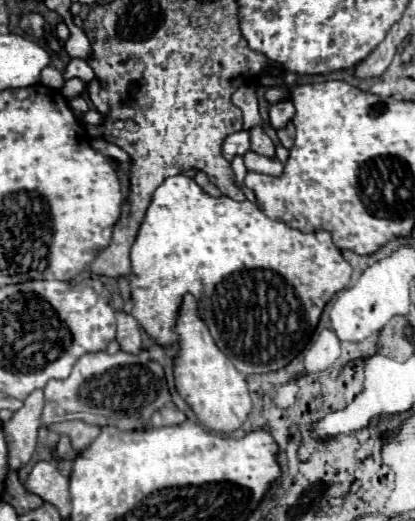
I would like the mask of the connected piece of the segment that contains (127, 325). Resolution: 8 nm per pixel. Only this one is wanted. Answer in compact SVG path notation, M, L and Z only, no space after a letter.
M123 310L117 312L117 342L123 352L129 354L141 352L141 328L137 320Z

